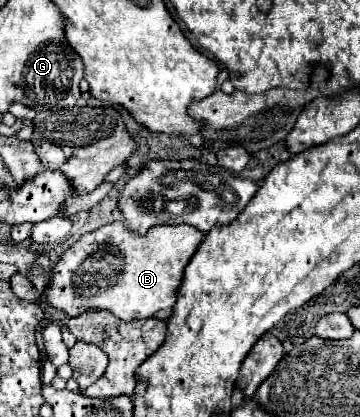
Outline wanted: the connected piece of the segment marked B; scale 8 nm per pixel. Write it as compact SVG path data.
M123 222L101 226L81 236L53 266L53 280L45 290L49 306L63 310L69 318L87 310L113 312L123 322L153 318L155 312L173 308L183 270L201 244L203 234L187 224L153 226L147 236L129 232Z

